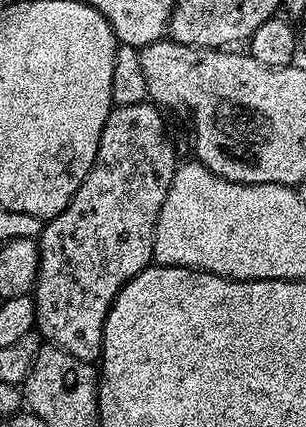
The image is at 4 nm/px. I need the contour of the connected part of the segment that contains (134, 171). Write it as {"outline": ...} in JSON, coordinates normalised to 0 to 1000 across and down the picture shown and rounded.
{"outline":[[[471,237],[448,246],[366,248],[356,274],[343,283],[343,302],[330,302],[330,330],[324,333],[304,396],[291,396],[278,424],[265,424],[265,443],[252,443],[252,452],[239,452],[239,471],[225,471],[219,487],[186,508],[150,515],[147,529],[121,553],[127,571],[127,646],[114,651],[114,677],[108,684],[114,703],[114,775],[163,810],[196,813],[212,827],[239,827],[239,836],[252,836],[281,850],[310,850],[333,843],[343,752],[350,749],[356,724],[382,696],[382,686],[395,686],[402,670],[435,649],[448,649],[448,639],[461,639],[477,625],[497,623],[507,604],[507,529],[513,527],[513,508],[526,499],[526,480],[539,480],[539,461],[552,452],[552,433],[565,424],[578,389],[572,344],[559,337],[559,326],[546,319],[542,302],[533,300],[529,267],[536,269],[536,262],[490,237]]]}

